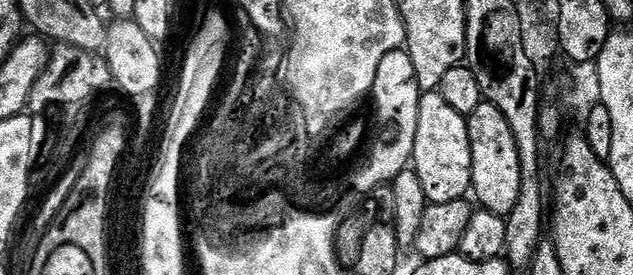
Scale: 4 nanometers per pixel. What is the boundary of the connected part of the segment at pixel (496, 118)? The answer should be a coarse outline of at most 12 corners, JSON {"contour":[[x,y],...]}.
{"contour":[[488,100],[467,114],[479,208],[507,218],[522,171],[514,131]]}

